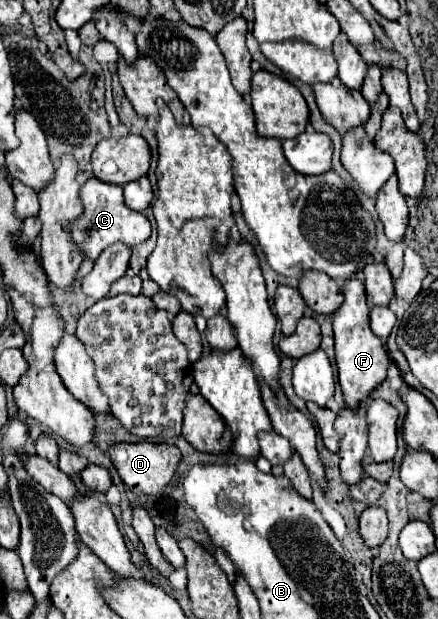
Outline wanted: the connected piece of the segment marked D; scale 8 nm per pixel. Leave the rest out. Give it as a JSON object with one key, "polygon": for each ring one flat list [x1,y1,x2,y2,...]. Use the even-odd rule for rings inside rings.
{"polygon":[[139,442,139,444,111,444,107,450,117,474,121,476,123,484,133,490,135,494,161,494,163,488,169,484,179,460,181,452,175,446,167,444,153,444,153,442]]}

